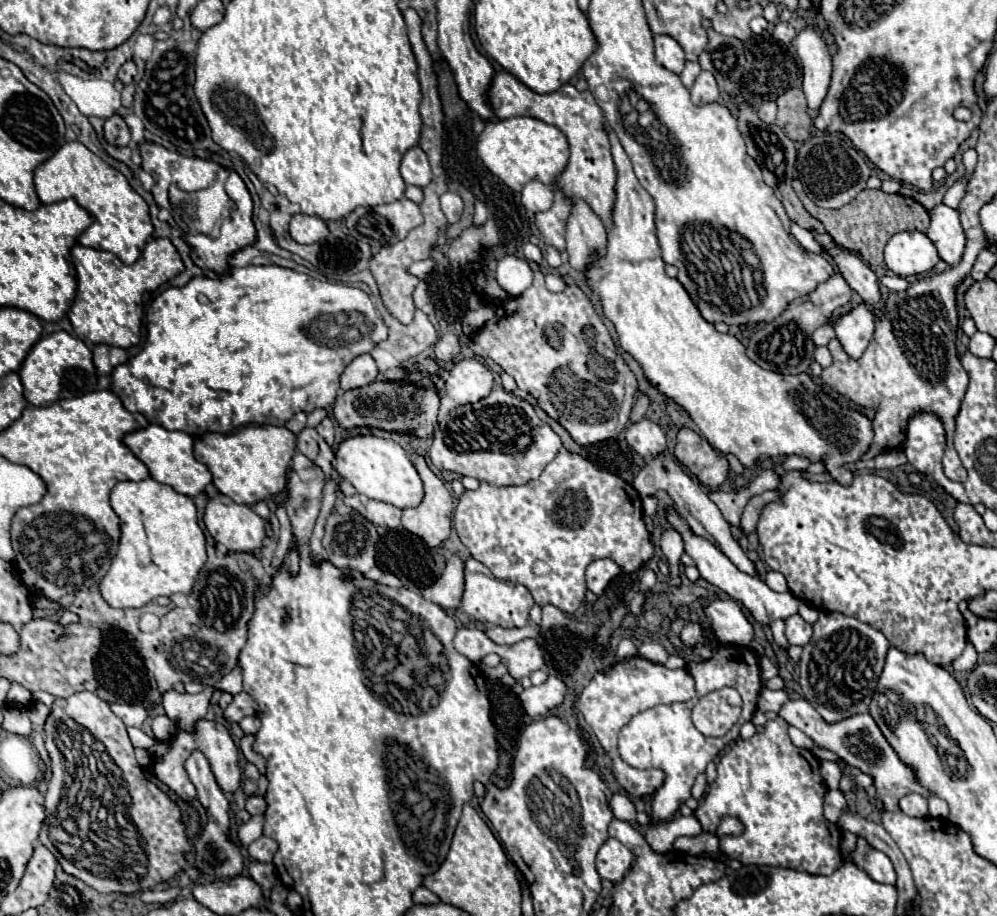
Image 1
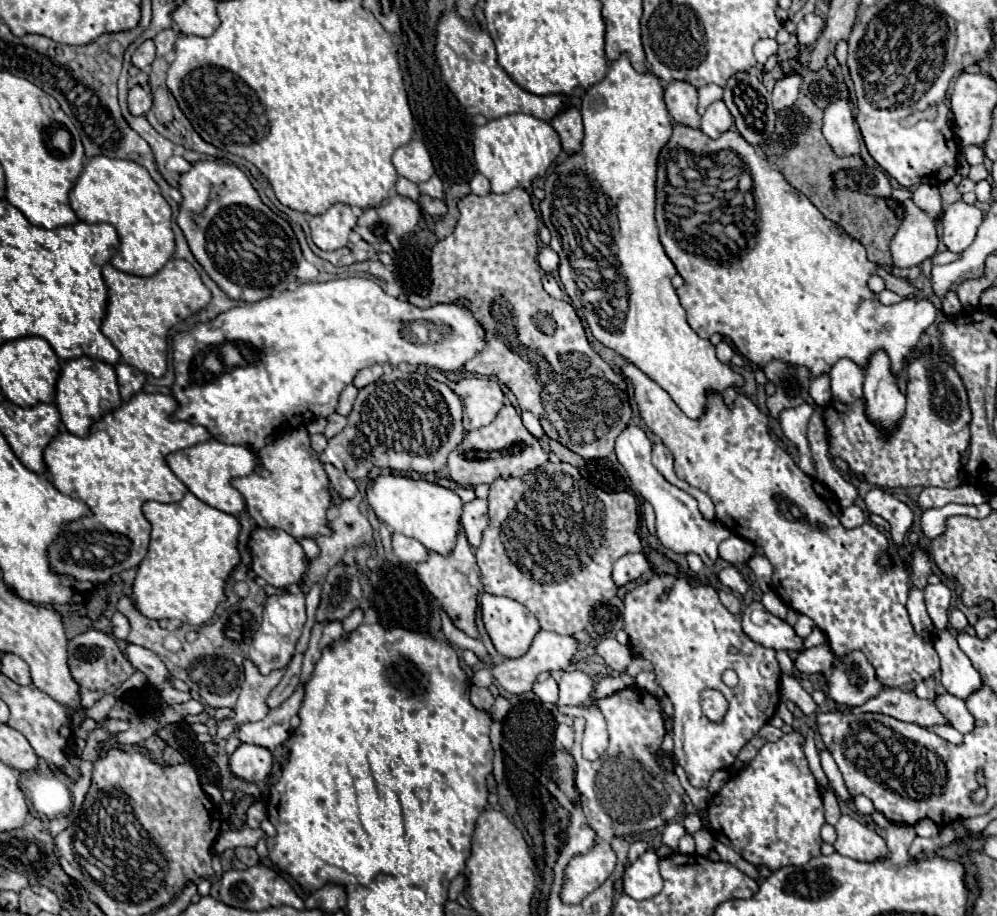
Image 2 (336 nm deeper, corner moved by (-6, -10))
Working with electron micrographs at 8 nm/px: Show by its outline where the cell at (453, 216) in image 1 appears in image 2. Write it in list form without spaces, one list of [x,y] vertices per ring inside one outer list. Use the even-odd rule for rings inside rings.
[[[420,194],[418,204],[420,204],[420,208],[422,208],[426,214],[430,214],[430,216],[434,216],[434,218],[444,216],[444,212],[448,210],[446,204],[444,204],[444,200],[436,200],[436,198],[430,198],[430,196],[426,196],[426,194]]]

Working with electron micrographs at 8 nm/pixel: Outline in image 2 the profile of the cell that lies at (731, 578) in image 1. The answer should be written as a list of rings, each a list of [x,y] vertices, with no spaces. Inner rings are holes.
[[[626,426],[616,438],[614,452],[616,452],[618,462],[624,466],[624,470],[630,476],[632,490],[644,496],[644,500],[652,504],[654,514],[656,514],[656,534],[660,542],[678,554],[696,552],[706,566],[714,564],[718,560],[718,544],[730,536],[728,528],[724,528],[716,520],[704,520],[704,516],[700,516],[696,500],[664,480],[664,476],[650,462],[650,448],[652,444],[642,428]]]

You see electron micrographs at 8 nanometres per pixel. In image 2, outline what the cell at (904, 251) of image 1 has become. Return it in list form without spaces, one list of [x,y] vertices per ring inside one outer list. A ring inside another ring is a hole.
[[[904,200],[904,220],[892,238],[894,266],[910,268],[922,264],[926,258],[936,254],[938,236],[934,218],[922,212],[912,200]]]

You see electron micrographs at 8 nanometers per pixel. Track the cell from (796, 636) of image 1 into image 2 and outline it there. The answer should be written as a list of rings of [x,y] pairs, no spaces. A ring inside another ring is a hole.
[[[800,616],[798,622],[796,622],[796,626],[794,626],[794,630],[796,630],[798,636],[806,638],[806,636],[812,632],[812,626],[814,626],[814,622],[812,622],[808,616]]]

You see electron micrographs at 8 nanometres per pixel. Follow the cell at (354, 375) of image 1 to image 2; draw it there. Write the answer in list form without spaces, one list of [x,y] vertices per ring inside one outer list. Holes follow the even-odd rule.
[[[380,364],[368,366],[368,368],[364,368],[364,370],[360,370],[360,372],[356,374],[354,386],[356,386],[356,388],[364,388],[364,386],[376,382],[380,376],[382,376],[382,366],[380,366]]]

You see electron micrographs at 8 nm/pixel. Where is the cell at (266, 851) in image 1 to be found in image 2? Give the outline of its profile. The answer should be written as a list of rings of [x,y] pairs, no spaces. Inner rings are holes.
[[[234,848],[234,856],[246,866],[254,866],[258,862],[258,854],[254,848]]]

